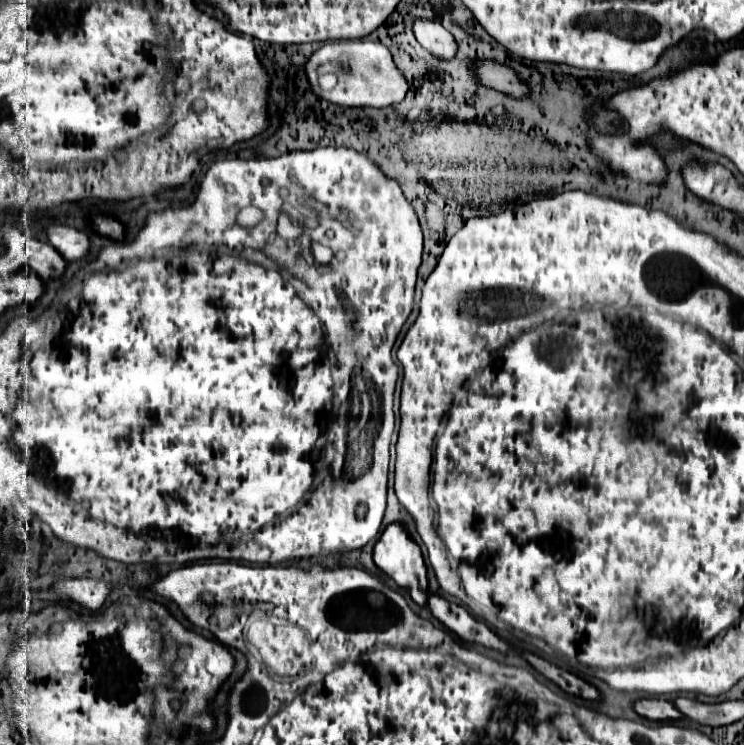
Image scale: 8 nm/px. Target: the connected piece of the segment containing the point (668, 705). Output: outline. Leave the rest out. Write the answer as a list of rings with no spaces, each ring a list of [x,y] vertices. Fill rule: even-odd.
[[[637,699],[633,703],[633,709],[637,715],[653,719],[653,721],[673,721],[673,719],[681,719],[679,711],[673,707],[671,701],[663,701],[663,699]]]

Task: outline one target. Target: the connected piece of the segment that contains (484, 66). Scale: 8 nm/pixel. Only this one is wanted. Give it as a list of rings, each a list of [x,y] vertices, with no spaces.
[[[479,61],[477,65],[479,65],[477,75],[479,75],[479,81],[483,85],[493,87],[497,91],[503,91],[511,97],[527,95],[527,87],[519,81],[519,77],[507,65],[499,65],[493,61]]]

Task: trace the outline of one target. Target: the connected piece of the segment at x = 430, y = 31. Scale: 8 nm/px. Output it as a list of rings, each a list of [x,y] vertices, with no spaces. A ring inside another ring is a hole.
[[[415,19],[413,25],[417,41],[439,59],[453,59],[457,53],[455,37],[437,19]]]

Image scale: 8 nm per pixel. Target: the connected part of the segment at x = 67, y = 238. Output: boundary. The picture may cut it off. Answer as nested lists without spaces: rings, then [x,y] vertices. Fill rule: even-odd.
[[[51,225],[47,229],[49,243],[67,259],[67,261],[77,261],[83,259],[89,253],[89,237],[83,231],[77,231],[73,227],[65,225]]]

